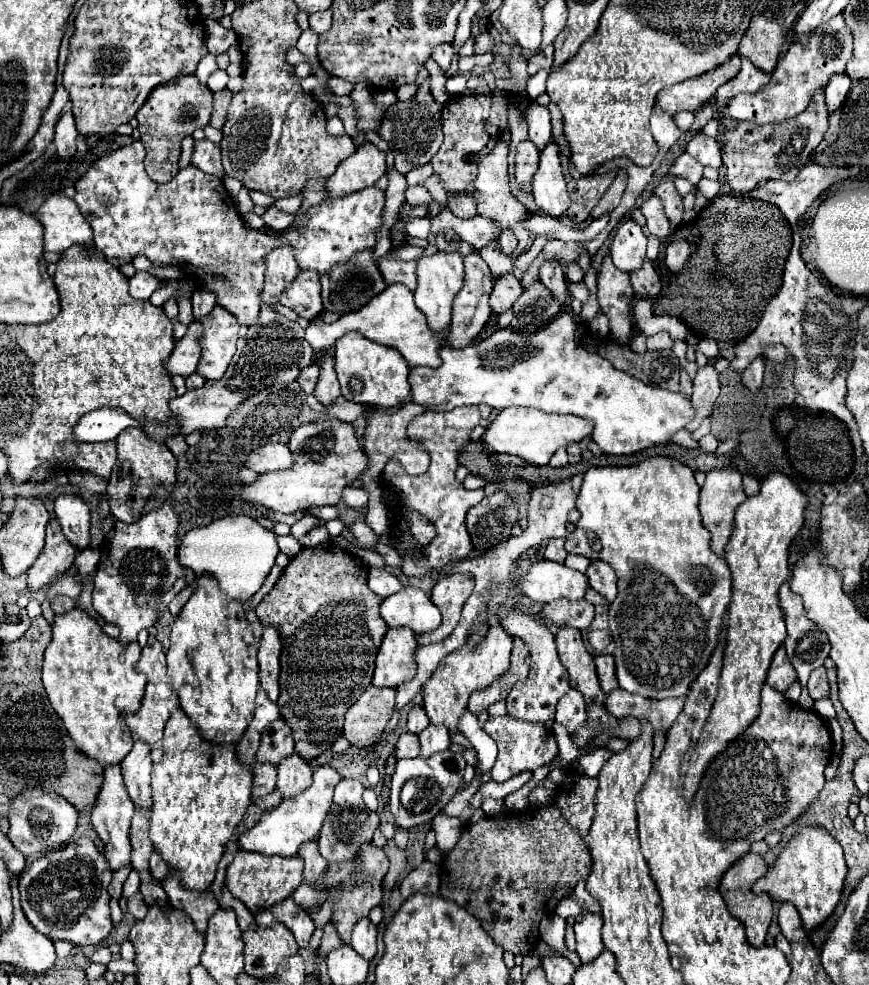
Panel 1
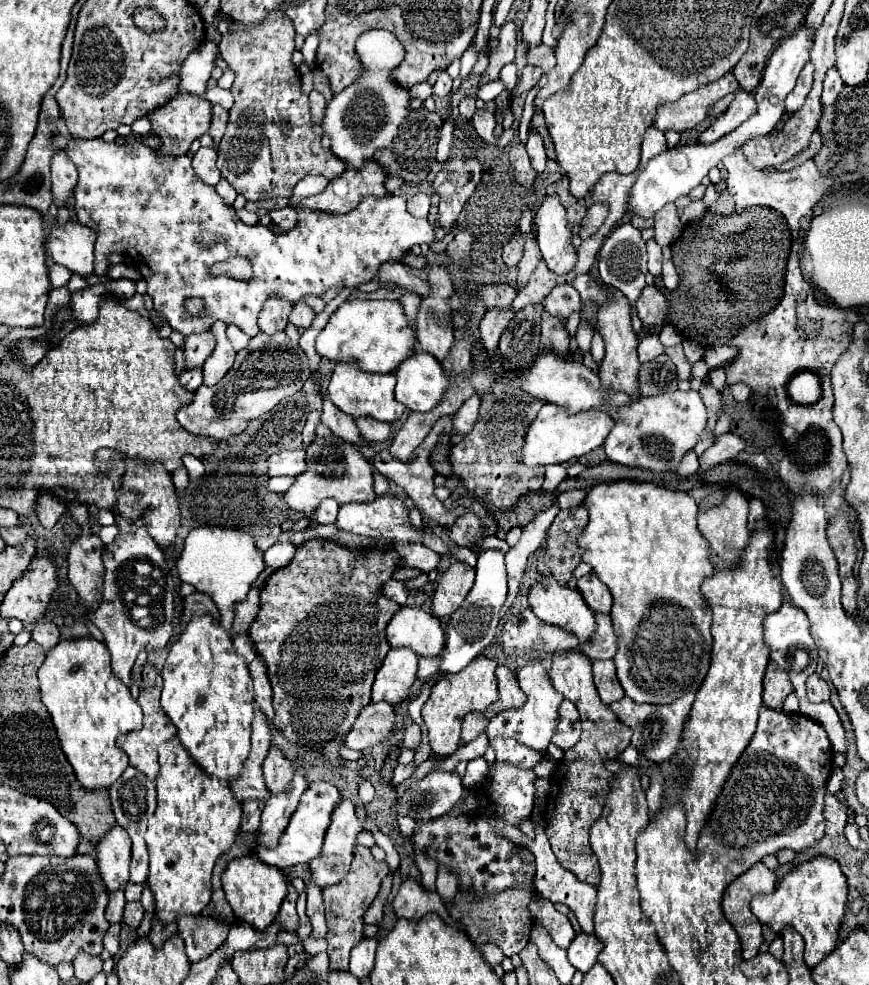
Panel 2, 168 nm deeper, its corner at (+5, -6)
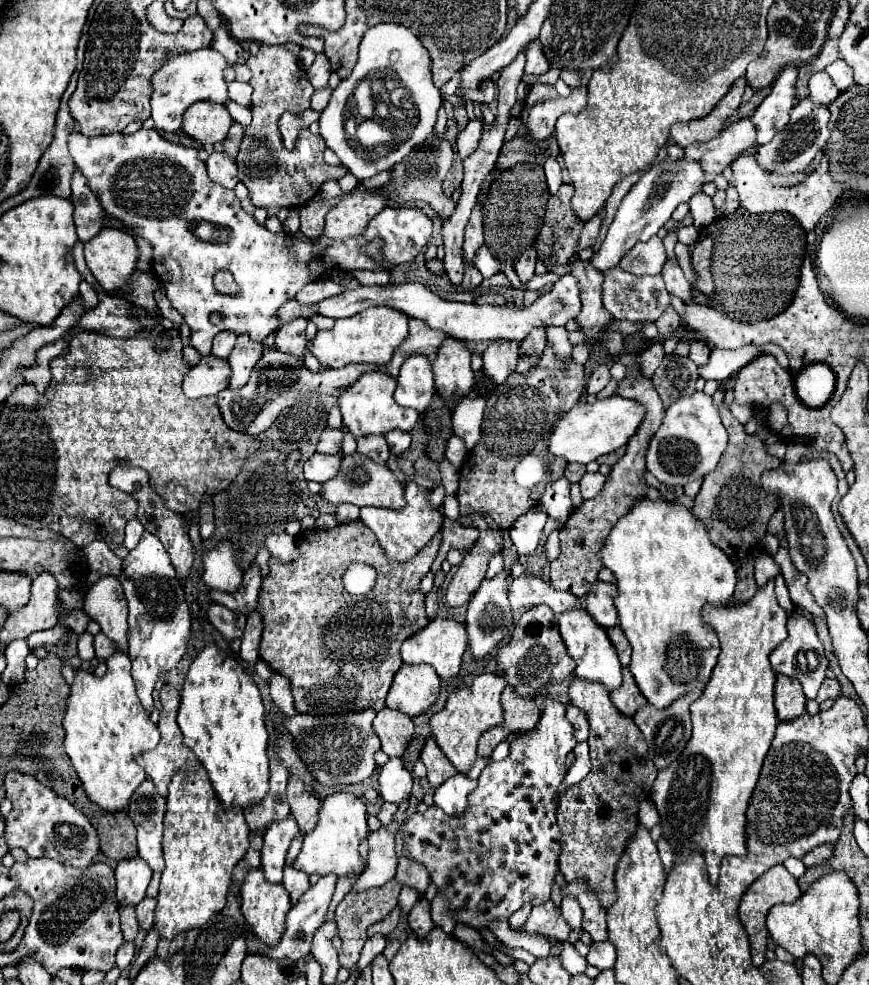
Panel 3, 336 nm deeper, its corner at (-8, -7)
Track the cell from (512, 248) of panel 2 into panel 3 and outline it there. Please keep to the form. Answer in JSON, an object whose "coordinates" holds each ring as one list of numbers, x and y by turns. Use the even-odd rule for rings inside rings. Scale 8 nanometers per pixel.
{"coordinates":[[529,247,519,257,519,263,515,263,515,271,523,283,527,283,535,275,535,261,537,261,537,251,535,251,535,247]]}

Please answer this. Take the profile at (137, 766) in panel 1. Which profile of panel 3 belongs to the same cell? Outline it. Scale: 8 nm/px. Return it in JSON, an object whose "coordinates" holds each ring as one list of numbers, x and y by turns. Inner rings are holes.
{"coordinates":[[145,779,133,793,127,813,137,827,137,845,139,855,147,861,153,871,163,871,163,817,165,817,165,797,157,793,155,785]]}

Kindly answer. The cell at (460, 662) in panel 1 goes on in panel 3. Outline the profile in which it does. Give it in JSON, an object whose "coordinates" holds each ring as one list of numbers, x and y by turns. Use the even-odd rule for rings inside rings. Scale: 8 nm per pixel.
{"coordinates":[[481,673,473,679,469,687,451,691,445,701,445,707,431,717,429,725,431,725,433,737,437,745,441,747,441,751,445,753,445,757,457,767,459,773,467,773,469,767,473,765,479,735,503,721,503,707,501,707,499,695,505,685,507,685,505,677,495,673]]}

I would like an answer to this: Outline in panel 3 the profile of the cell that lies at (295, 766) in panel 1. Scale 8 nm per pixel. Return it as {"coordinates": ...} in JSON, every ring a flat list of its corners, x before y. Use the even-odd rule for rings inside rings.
{"coordinates":[[293,815,285,817,283,821,275,821,265,831,265,843,261,851,261,869,265,873,265,879,271,883,283,881,283,865,285,855,291,845,291,841,299,835,299,827,293,819]]}

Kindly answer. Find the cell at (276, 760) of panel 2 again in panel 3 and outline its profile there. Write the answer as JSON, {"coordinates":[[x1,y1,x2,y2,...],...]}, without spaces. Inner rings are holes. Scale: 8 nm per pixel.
{"coordinates":[[291,773,287,783,287,801,291,807,291,815,295,817,297,825,301,827,301,833,309,831,317,823,317,811,319,811,319,799,313,797,299,775]]}

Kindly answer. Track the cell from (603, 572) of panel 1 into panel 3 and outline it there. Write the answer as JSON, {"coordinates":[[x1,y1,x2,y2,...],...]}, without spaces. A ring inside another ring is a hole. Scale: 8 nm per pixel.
{"coordinates":[[597,581,593,589,585,595,585,609,605,629,617,625,617,619,619,619,613,603,615,595,617,595,615,583,603,583,603,581]]}

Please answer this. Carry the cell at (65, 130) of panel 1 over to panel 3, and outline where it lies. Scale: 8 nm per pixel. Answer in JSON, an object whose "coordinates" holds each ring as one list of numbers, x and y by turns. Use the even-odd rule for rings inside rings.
{"coordinates":[[75,169,73,177,71,177,71,201,75,207,73,219,75,219,77,235,85,243,93,235,97,235,97,231,103,227,105,211,101,211,97,197,93,195,93,191,89,191,87,179,83,177,83,173,79,169]]}

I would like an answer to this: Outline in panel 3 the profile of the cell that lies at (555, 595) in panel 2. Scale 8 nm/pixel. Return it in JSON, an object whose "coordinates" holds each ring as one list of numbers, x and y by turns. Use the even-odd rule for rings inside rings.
{"coordinates":[[575,607,571,611,563,611,561,615,557,615,557,623,559,623,559,631,567,645,569,655,577,661,575,675,589,679,589,681,599,681,609,691,619,687,621,685,621,663,617,659,617,649,613,647,611,639,607,637,607,631,595,623,595,619,587,613,587,609]]}

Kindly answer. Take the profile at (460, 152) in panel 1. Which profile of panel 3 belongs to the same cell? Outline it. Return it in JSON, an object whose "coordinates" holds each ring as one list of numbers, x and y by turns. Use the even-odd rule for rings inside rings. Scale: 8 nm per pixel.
{"coordinates":[[477,199,471,219,465,227,465,243,463,243,463,251,465,251,465,261,469,263,471,257,475,255,475,251,479,249,479,245,483,245,483,225,481,225,481,199]]}

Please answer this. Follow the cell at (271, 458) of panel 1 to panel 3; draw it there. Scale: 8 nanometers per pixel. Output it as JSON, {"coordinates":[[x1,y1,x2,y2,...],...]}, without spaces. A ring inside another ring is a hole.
{"coordinates":[[323,453,311,455,303,467,305,479,307,481,319,481,319,483,333,479,333,475,337,475,339,461,341,461,341,455,323,455]]}

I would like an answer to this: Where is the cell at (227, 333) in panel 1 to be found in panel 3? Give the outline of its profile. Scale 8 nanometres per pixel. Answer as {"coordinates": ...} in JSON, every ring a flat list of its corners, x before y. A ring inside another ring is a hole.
{"coordinates":[[239,335,237,343,229,355,229,365,231,365,231,379,229,379,229,387,237,389,243,387,249,381,251,369,255,367,257,359,261,357,263,347,261,343,253,343,249,337]]}

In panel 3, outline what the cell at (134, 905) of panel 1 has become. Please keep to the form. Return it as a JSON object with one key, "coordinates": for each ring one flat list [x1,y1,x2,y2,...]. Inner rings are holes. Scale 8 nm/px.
{"coordinates":[[145,897,137,905,137,921,139,921,139,927,145,929,145,931,149,931,153,927,153,921,155,921,155,899]]}

